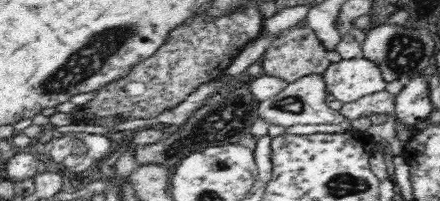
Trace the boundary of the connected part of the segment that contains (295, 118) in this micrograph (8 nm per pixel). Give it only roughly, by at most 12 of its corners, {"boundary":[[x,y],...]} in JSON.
{"boundary":[[323,73],[303,75],[261,101],[276,125],[344,123],[326,106]]}

